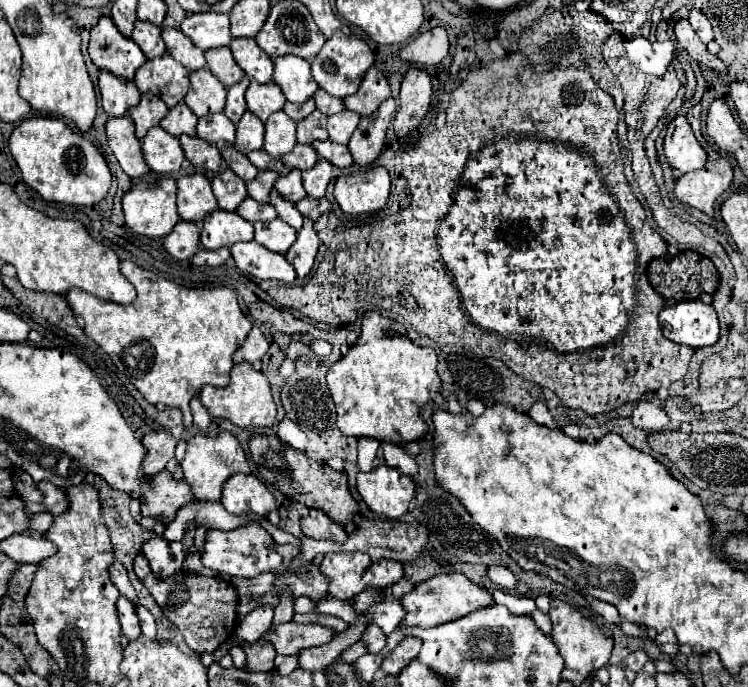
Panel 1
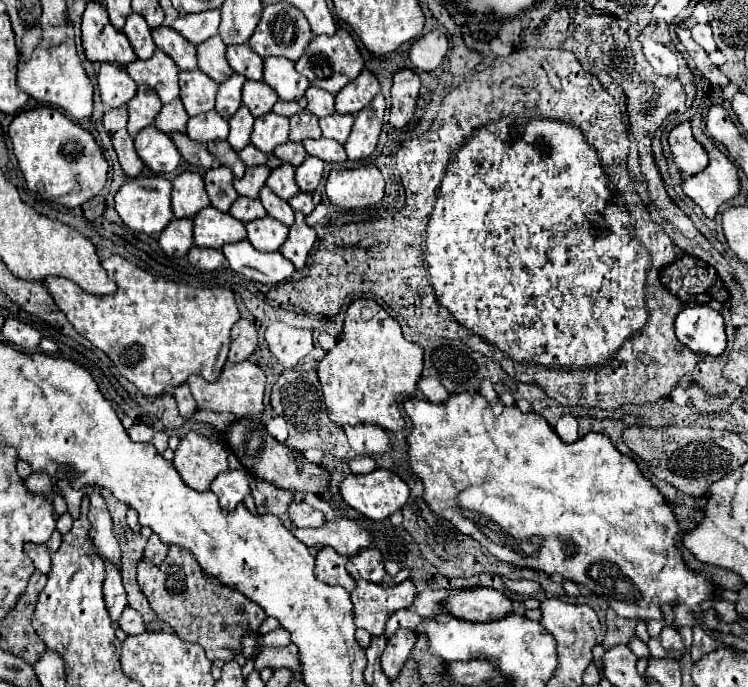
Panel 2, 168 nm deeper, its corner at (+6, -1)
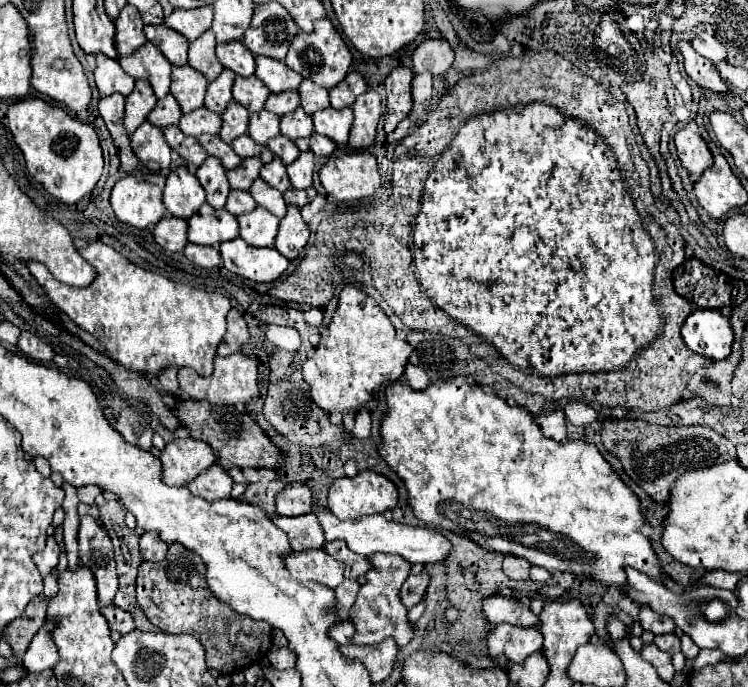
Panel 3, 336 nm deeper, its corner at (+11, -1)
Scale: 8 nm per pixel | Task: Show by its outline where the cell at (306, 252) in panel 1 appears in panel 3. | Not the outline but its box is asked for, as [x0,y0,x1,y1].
[275,205,309,259]

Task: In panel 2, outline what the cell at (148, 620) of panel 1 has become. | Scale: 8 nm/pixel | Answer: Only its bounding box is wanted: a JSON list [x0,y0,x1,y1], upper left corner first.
[118,607,146,635]

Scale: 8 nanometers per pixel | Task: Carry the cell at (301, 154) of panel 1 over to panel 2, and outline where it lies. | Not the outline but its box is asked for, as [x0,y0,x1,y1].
[274,141,308,167]

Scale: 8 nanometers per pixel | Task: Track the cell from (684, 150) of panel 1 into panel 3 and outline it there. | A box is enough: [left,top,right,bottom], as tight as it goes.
[675,121,713,181]

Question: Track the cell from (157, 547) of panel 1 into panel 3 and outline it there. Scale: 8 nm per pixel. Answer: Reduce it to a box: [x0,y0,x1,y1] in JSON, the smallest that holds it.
[141,531,167,561]

